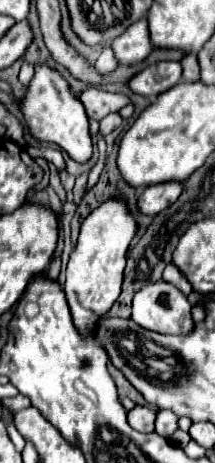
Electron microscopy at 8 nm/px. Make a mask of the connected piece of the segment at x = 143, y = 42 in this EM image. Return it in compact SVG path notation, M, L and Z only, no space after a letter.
M140 19L138 23L130 25L130 29L126 29L122 37L114 39L110 47L114 51L118 65L134 67L134 65L144 63L148 55L152 53L152 43L148 37L148 21Z

